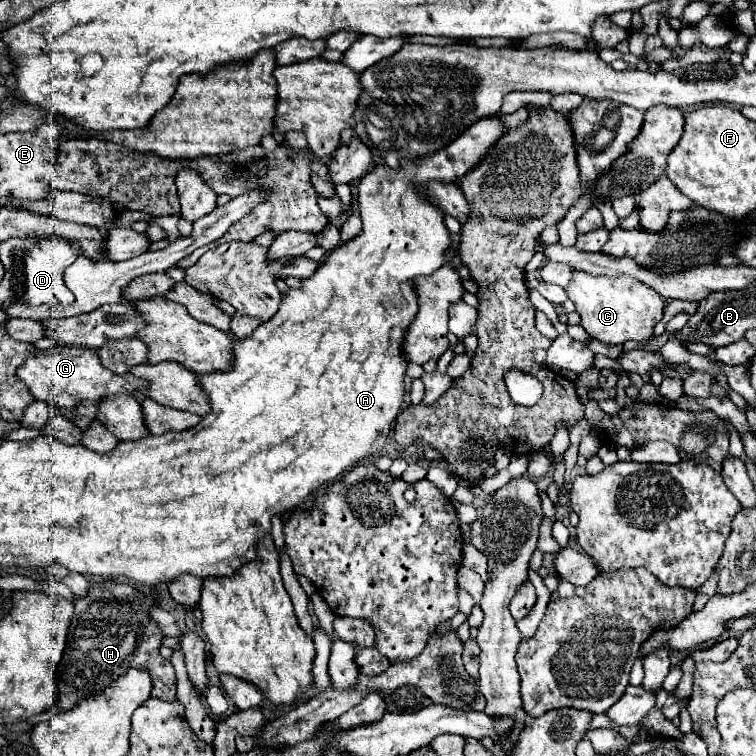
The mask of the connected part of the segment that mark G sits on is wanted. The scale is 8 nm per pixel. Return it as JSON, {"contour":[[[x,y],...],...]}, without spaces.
{"contour":[[[55,345],[45,351],[31,353],[23,365],[15,371],[15,375],[27,385],[33,399],[55,403],[65,409],[73,409],[77,403],[83,401],[101,401],[113,393],[137,393],[147,387],[145,381],[135,379],[135,375],[115,375],[99,363],[99,357],[93,349],[87,347],[73,347],[73,345]]]}

